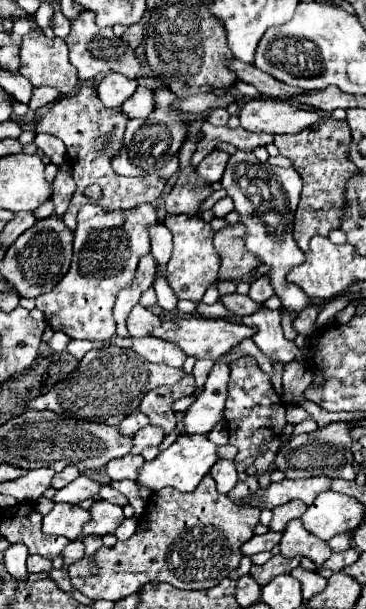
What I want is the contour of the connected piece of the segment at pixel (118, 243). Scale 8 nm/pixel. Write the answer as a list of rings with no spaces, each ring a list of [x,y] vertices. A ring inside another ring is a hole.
[[[151,203],[111,213],[97,205],[81,207],[77,215],[71,267],[53,291],[35,299],[37,309],[43,311],[45,321],[53,331],[63,331],[71,339],[87,339],[95,343],[103,343],[115,335],[113,303],[117,293],[131,285],[139,259],[151,251],[149,227],[155,223],[157,213]]]

